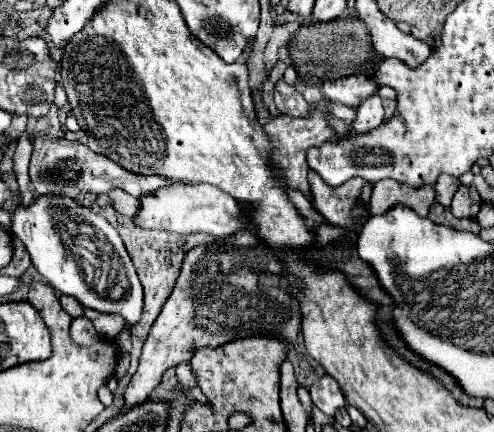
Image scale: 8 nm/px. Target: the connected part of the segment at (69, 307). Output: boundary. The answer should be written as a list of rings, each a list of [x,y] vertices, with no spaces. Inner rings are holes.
[[[61,296],[61,306],[63,306],[65,312],[67,312],[69,316],[73,316],[73,318],[83,316],[83,308],[81,308],[79,300],[75,300],[73,296]]]

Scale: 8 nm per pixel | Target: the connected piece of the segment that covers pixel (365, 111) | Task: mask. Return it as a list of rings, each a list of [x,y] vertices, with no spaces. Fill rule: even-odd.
[[[373,94],[367,100],[363,100],[361,106],[357,108],[357,118],[353,120],[353,128],[355,132],[369,132],[377,128],[381,122],[383,122],[383,104],[381,98]]]

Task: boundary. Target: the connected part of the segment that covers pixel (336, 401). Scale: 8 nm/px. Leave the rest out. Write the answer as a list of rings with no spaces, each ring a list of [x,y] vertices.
[[[323,376],[321,380],[317,380],[313,386],[311,386],[311,400],[313,404],[325,412],[327,416],[335,416],[337,410],[345,408],[345,396],[339,388],[339,384],[331,378],[331,376]]]

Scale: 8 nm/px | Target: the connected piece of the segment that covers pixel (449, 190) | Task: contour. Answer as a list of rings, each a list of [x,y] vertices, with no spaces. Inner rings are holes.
[[[447,174],[439,176],[437,182],[435,182],[435,196],[437,196],[437,202],[443,204],[443,206],[449,206],[455,190],[461,186],[459,178],[451,178]]]

